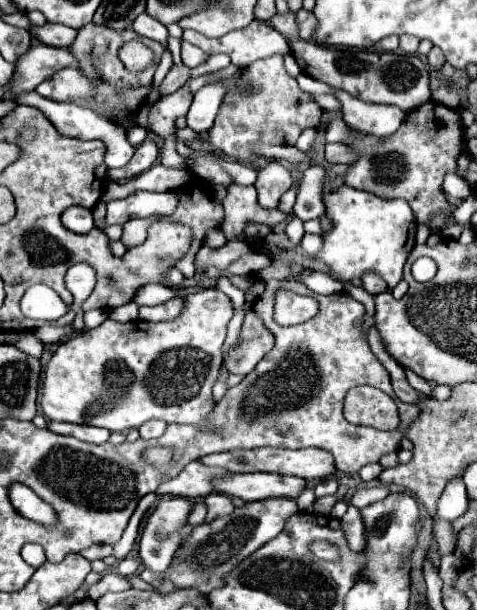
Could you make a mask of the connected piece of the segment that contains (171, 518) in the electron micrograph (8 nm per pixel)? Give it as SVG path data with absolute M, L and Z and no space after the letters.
M180 496L162 498L148 518L140 538L142 564L154 574L166 572L174 552L180 548L180 530L188 524L192 500Z

